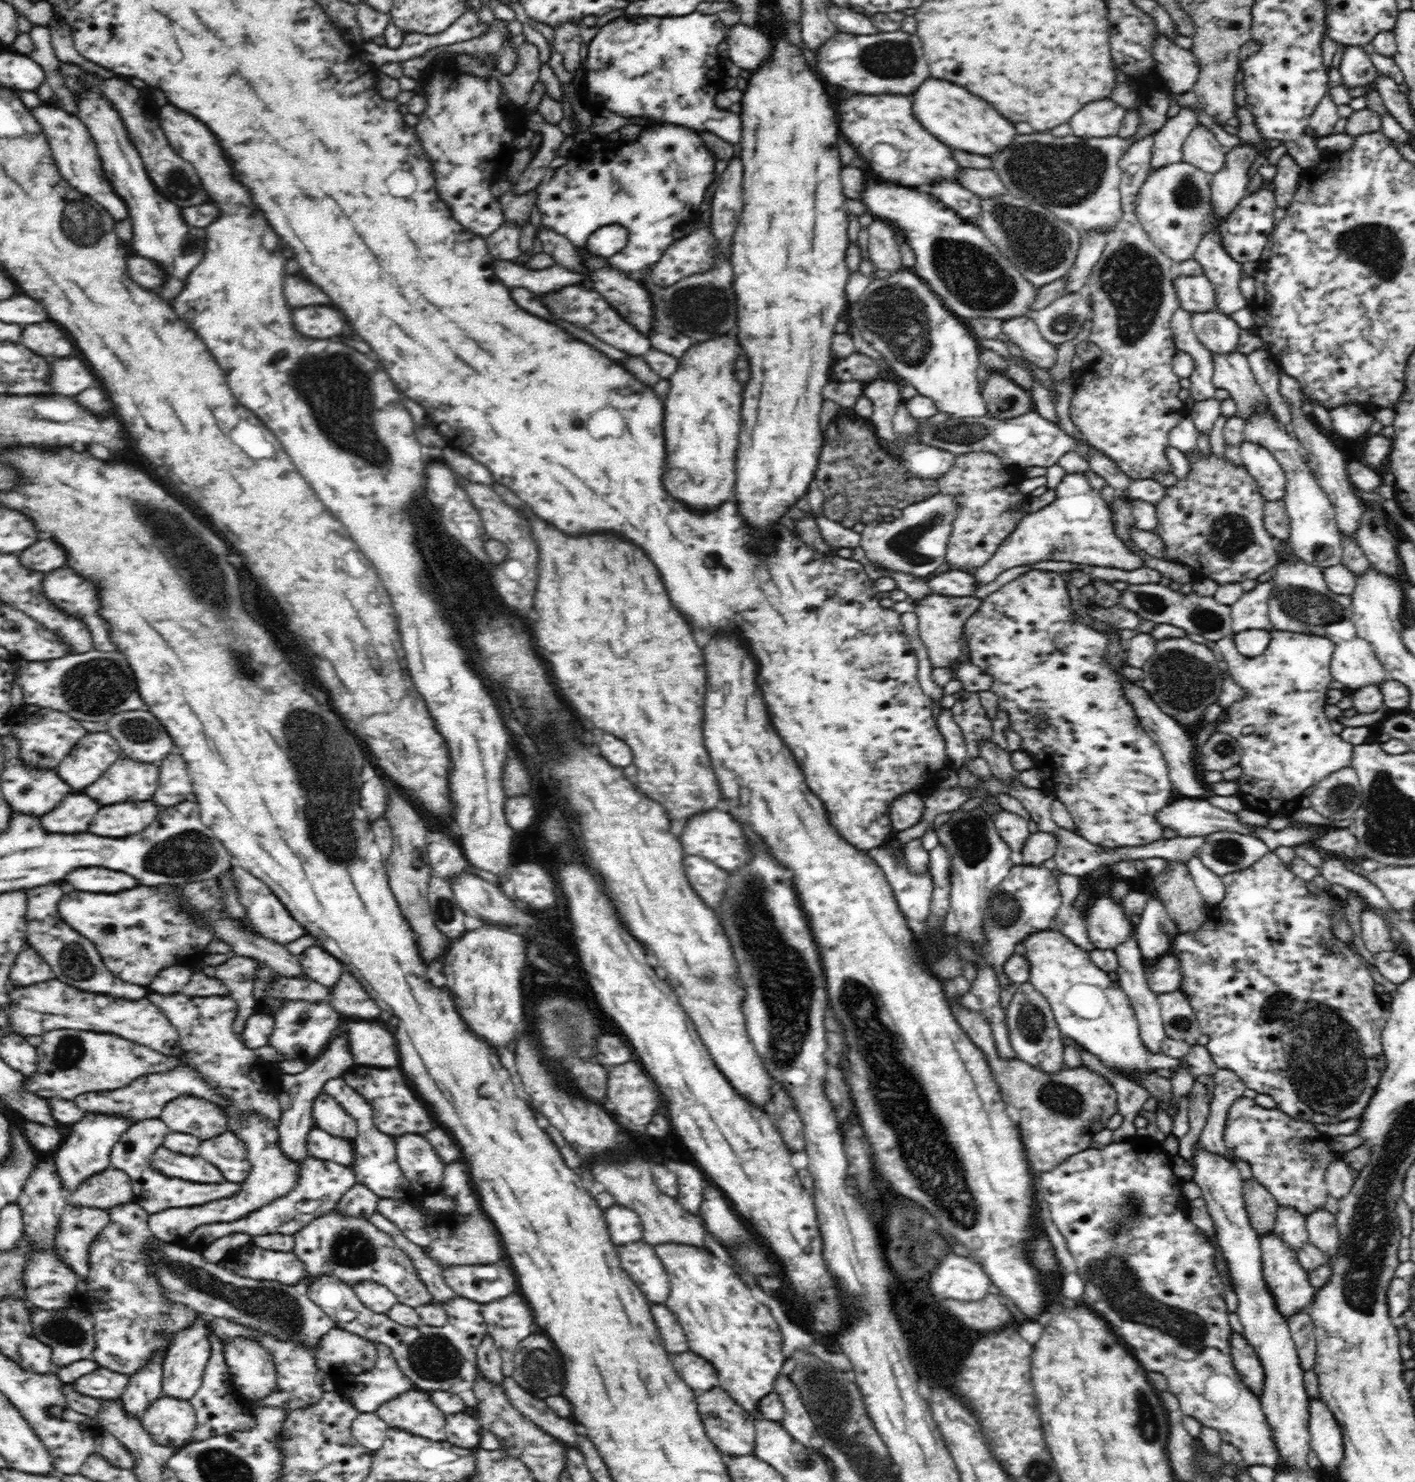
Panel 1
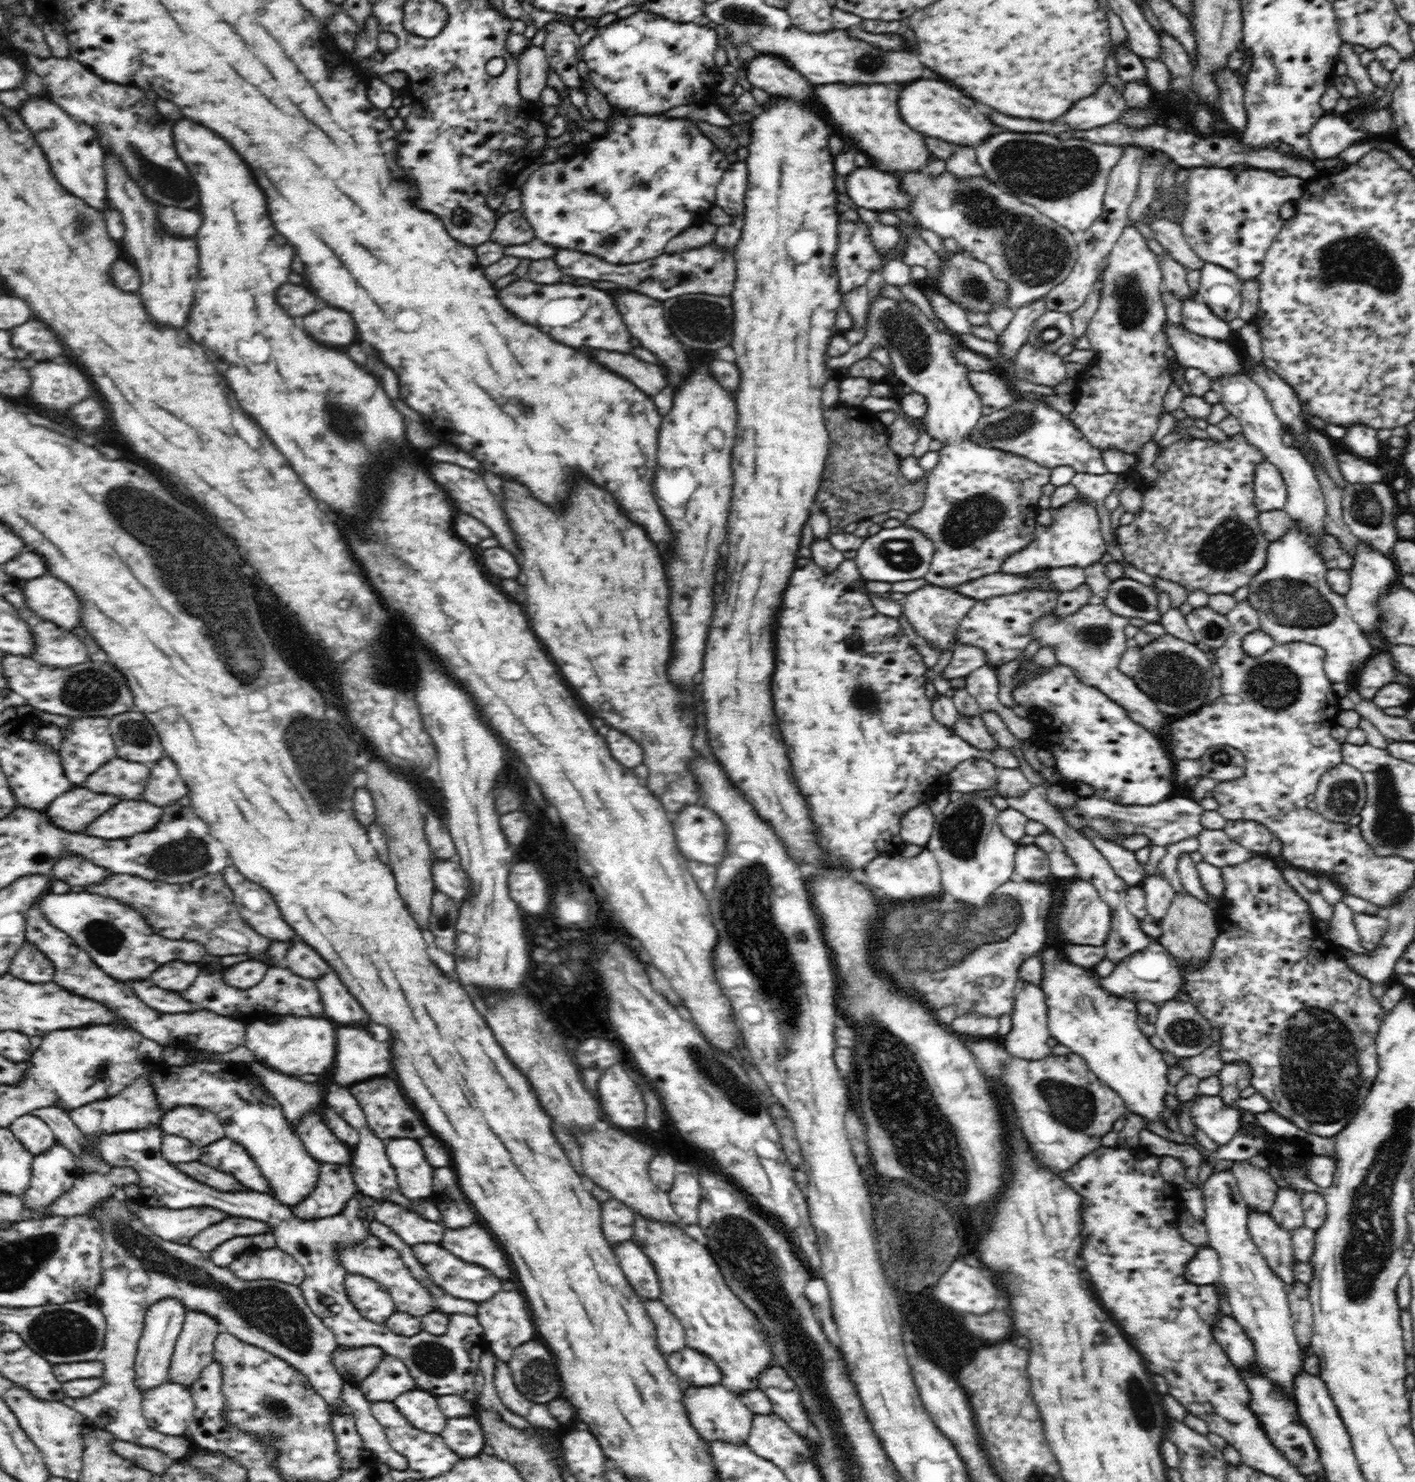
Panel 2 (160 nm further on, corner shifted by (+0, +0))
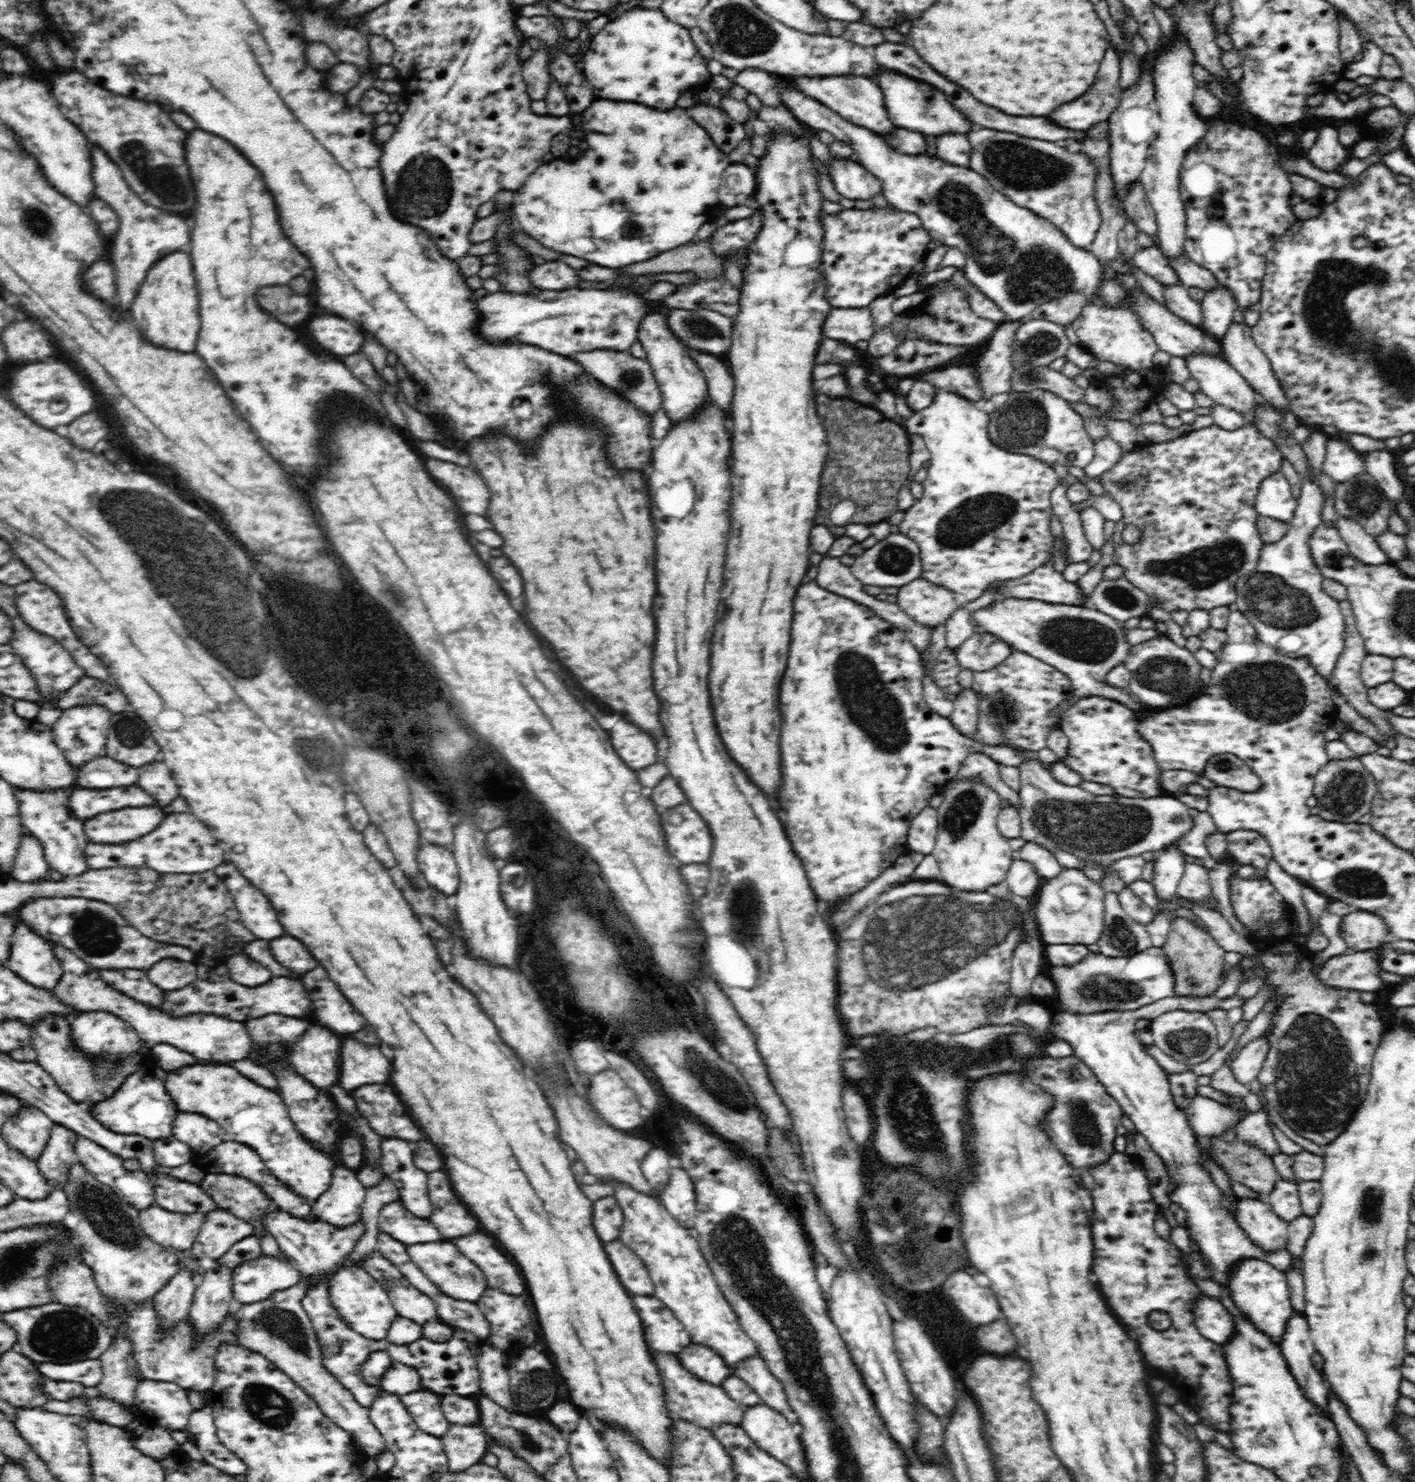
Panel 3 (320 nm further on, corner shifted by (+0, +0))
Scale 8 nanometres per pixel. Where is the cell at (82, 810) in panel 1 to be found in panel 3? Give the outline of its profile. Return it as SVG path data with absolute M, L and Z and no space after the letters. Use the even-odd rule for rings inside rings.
M138 786L110 788L110 790L78 788L70 796L70 810L82 820L88 820L102 812L134 808L134 806L156 806L156 800Z

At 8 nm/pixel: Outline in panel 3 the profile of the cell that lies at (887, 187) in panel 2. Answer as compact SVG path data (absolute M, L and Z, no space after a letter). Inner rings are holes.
M832 158L830 166L823 171L831 178L838 194L844 198L854 200L868 200L876 195L882 195L881 182L867 168L864 168L859 162L848 159Z

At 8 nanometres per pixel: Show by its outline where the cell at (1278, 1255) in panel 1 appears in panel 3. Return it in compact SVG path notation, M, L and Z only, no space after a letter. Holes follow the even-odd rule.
M1239 1197L1236 1221L1254 1245L1264 1251L1284 1249L1288 1240L1288 1221L1280 1218L1266 1199Z

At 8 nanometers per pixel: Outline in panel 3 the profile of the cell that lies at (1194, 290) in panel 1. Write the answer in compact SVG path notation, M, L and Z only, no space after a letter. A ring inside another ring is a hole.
M1156 247L1141 248L1133 256L1133 266L1164 285L1180 284L1169 260Z

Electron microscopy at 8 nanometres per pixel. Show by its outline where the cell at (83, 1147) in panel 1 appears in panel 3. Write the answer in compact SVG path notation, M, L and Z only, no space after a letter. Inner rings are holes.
M140 1068L134 1074L130 1074L122 1086L106 1100L98 1102L91 1107L90 1113L98 1122L108 1130L118 1134L138 1134L152 1140L166 1138L172 1135L172 1122L179 1110L176 1108L170 1093L164 1088L164 1074L162 1068Z

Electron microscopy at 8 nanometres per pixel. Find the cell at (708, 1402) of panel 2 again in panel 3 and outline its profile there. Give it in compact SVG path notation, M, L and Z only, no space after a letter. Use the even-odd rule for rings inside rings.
M656 1354L654 1364L658 1366L658 1372L666 1390L666 1407L674 1421L686 1420L707 1430L712 1430L716 1425L742 1424L746 1407L732 1400L721 1385L702 1382L694 1374L686 1372L686 1368L676 1358L676 1354Z

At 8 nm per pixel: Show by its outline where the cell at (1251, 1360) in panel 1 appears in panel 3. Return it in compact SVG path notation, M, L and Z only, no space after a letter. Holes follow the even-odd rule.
M1200 1295L1196 1299L1191 1311L1193 1312L1195 1323L1200 1334L1202 1334L1204 1338L1207 1338L1220 1346L1222 1346L1227 1340L1230 1340L1232 1335L1238 1334L1237 1325L1234 1324L1230 1311L1218 1299L1210 1298L1206 1295Z

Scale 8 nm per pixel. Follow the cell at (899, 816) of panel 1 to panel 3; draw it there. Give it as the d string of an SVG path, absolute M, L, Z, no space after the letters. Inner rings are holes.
M928 806L910 821L906 846L923 855L932 854L938 830L937 810Z

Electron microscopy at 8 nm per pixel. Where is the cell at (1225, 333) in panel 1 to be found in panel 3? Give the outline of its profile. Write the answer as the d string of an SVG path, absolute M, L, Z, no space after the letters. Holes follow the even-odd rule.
M1182 284L1165 285L1163 290L1165 303L1170 312L1178 315L1182 320L1203 328L1200 300L1195 300L1188 294L1188 289Z

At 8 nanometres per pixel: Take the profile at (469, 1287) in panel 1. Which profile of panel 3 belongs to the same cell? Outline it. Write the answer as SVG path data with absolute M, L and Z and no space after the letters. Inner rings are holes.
M451 1241L426 1242L426 1244L406 1245L406 1250L410 1255L411 1261L424 1273L444 1294L456 1298L456 1300L470 1300L476 1302L484 1288L486 1288L485 1276L470 1262L464 1254L458 1252L458 1248Z

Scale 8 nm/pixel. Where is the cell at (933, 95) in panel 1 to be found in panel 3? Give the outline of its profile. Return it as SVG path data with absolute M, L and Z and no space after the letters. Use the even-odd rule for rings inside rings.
M880 69L873 79L882 90L886 111L888 111L889 119L895 126L916 130L916 132L922 132L923 135L935 137L938 134L944 134L944 132L966 134L970 130L970 122L964 118L964 114L958 112L946 100L946 96L940 90L936 90L934 86L918 82L914 78L908 78L908 76L900 76L895 71L890 72L888 69Z

